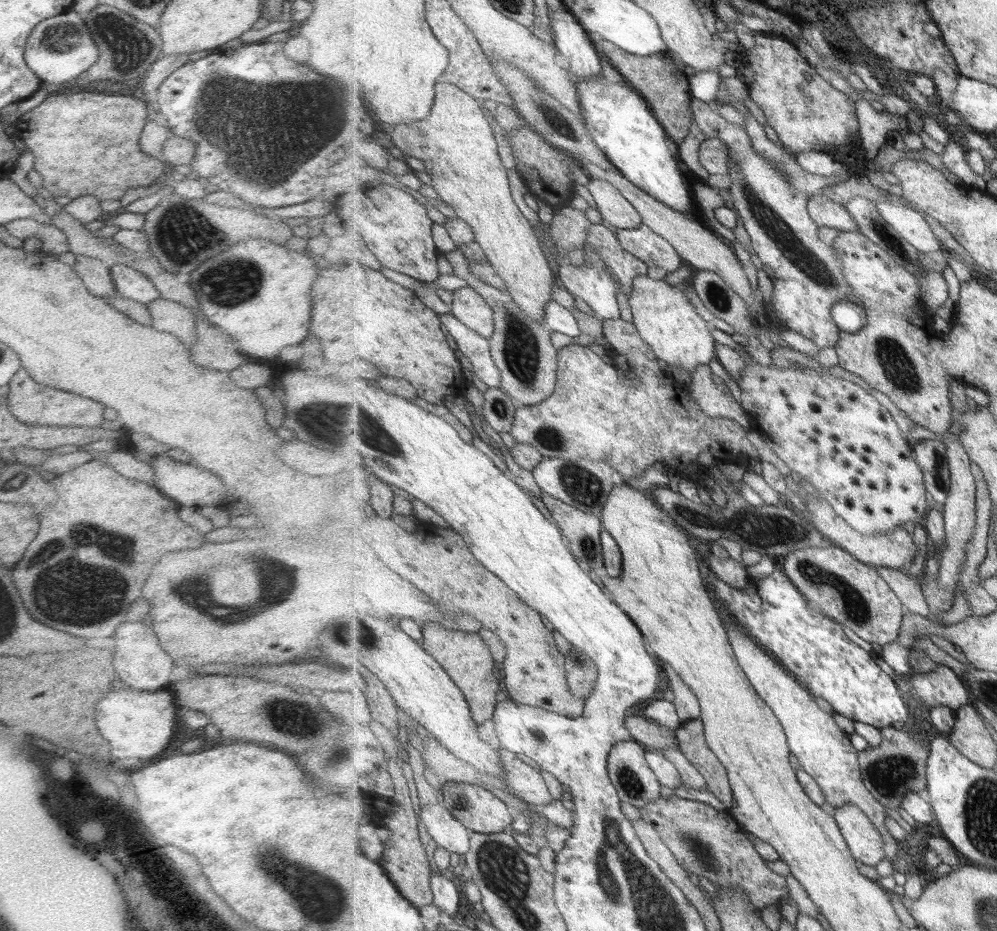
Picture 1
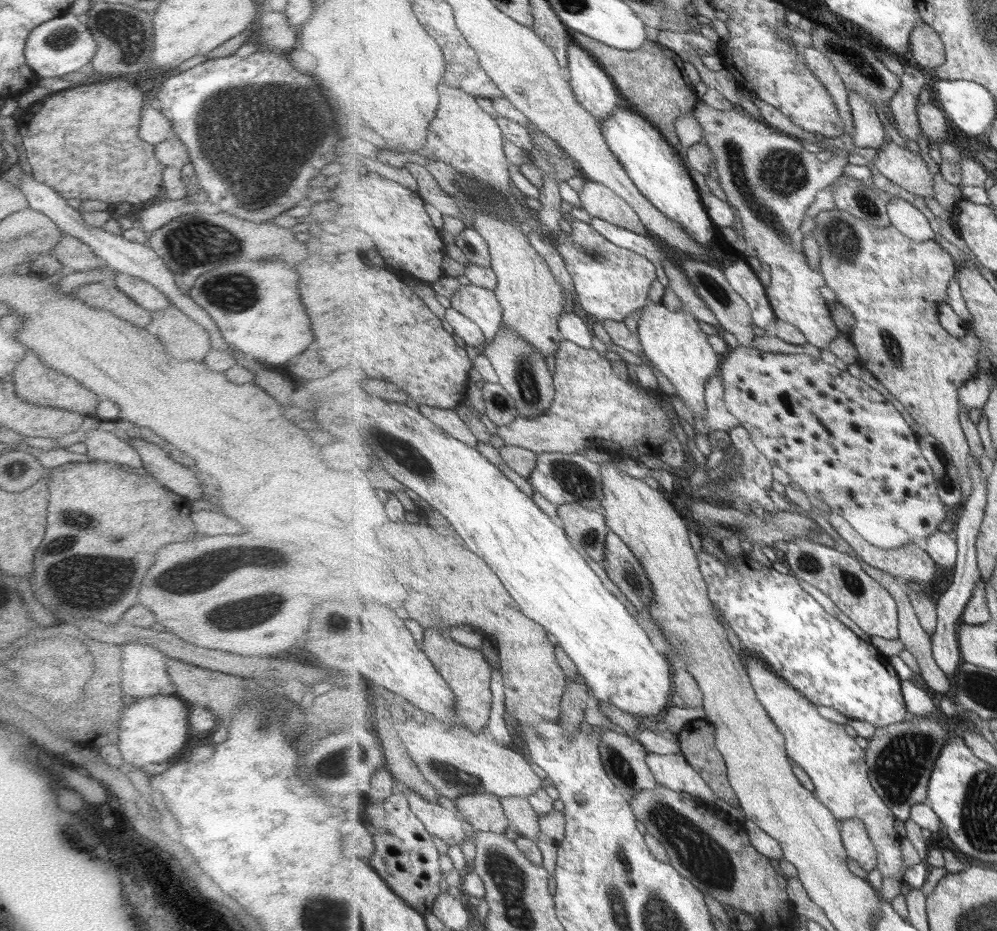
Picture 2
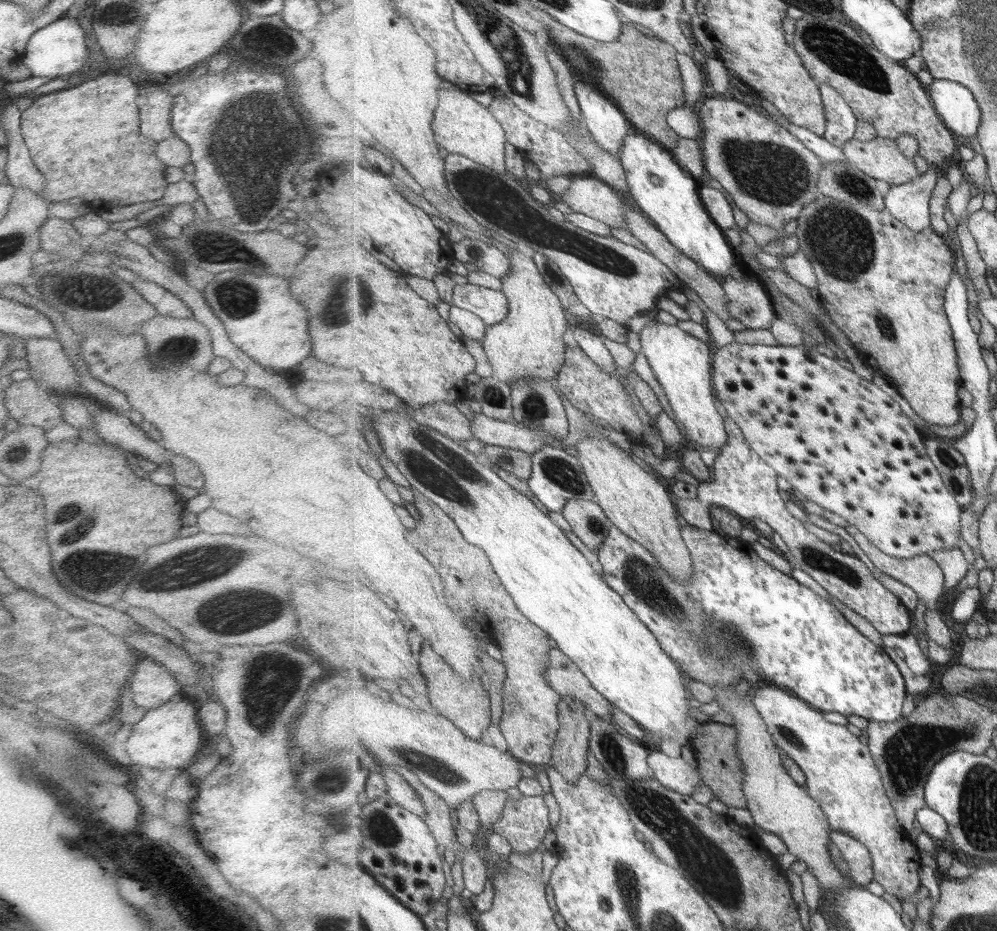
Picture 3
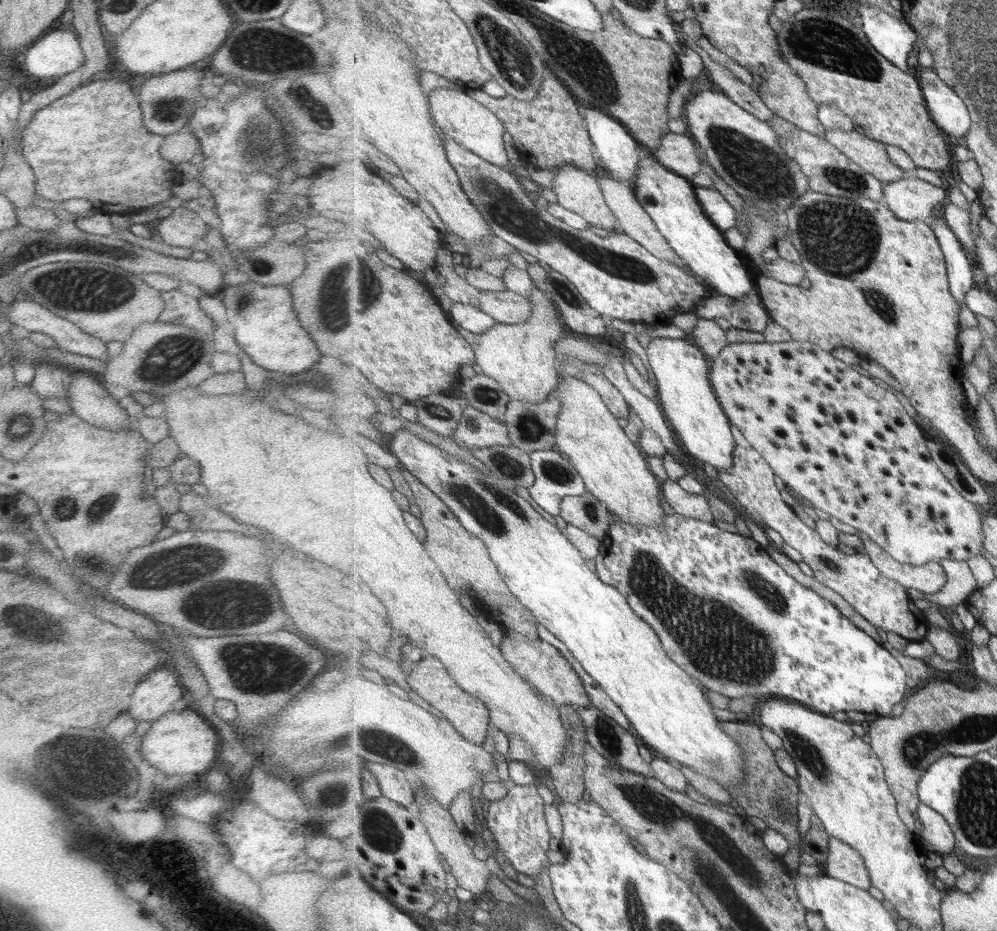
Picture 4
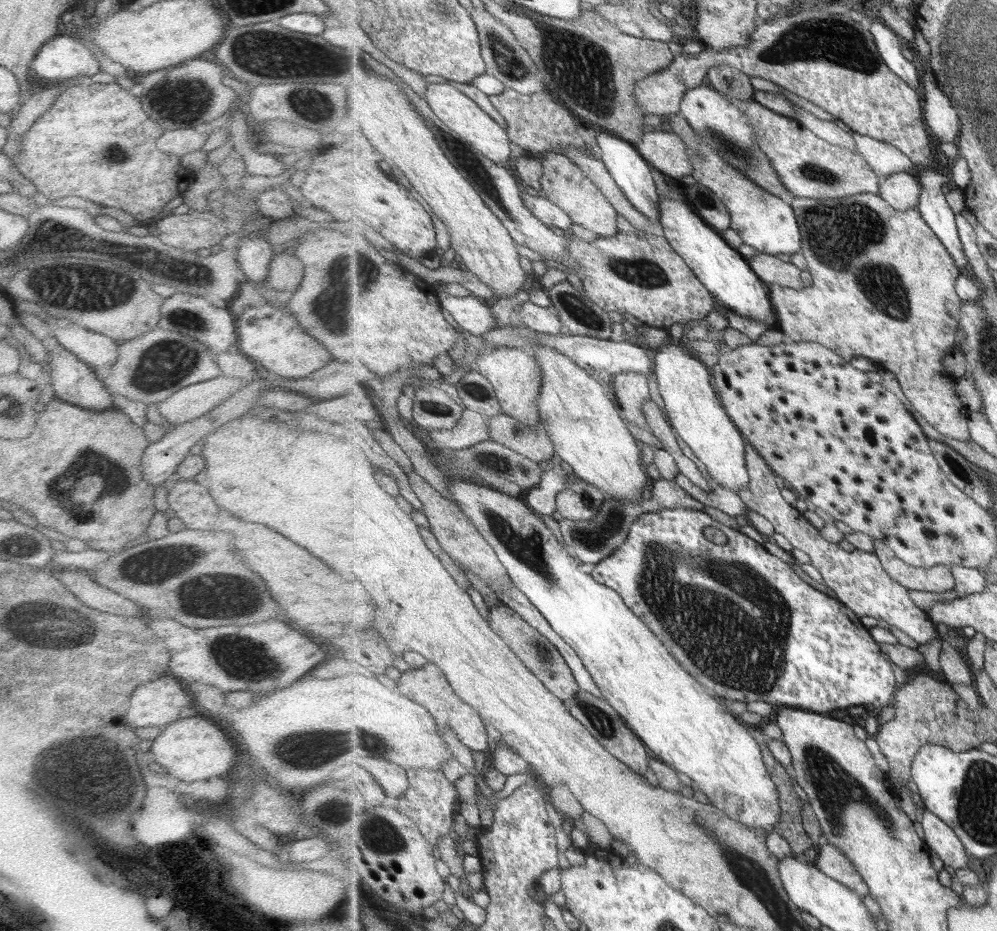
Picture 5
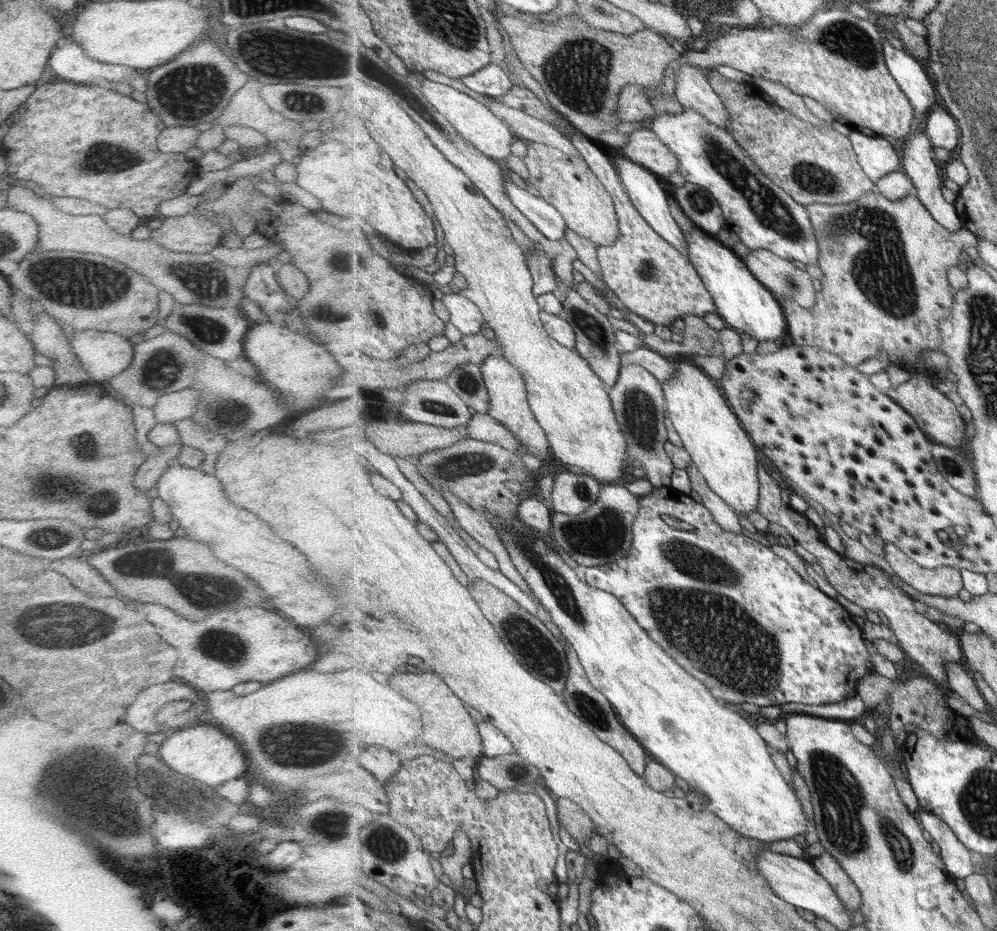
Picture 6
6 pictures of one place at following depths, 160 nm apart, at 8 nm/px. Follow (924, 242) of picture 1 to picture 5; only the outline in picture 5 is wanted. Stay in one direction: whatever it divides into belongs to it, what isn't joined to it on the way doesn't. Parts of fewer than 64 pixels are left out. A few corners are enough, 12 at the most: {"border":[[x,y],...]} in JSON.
{"border":[[915,173],[881,179],[880,195],[901,212],[917,209],[922,186]]}

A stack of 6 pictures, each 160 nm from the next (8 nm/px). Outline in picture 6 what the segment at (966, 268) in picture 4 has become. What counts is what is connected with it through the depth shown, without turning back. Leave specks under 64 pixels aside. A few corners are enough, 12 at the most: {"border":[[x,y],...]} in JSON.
{"border":[[919,124],[898,144],[916,196],[957,232],[960,213],[944,197],[934,145]]}

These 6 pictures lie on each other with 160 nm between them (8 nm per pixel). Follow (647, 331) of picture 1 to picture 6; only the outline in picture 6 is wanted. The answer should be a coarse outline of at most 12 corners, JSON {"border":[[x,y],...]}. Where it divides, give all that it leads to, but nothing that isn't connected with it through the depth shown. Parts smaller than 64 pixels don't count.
{"border":[[674,363],[668,417],[708,485],[760,506],[758,448],[699,366]]}

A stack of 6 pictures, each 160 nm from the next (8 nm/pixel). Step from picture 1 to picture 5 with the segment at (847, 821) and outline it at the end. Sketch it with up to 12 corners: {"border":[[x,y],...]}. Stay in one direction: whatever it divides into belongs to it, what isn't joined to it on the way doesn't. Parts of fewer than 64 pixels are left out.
{"border":[[827,842],[814,864],[862,897],[870,894],[864,876],[845,851]]}

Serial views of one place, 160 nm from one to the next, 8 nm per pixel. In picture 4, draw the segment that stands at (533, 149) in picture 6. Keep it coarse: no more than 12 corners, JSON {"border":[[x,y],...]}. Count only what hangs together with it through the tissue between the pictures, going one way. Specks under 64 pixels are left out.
{"border":[[566,165],[553,192],[592,226],[618,230],[593,173]]}

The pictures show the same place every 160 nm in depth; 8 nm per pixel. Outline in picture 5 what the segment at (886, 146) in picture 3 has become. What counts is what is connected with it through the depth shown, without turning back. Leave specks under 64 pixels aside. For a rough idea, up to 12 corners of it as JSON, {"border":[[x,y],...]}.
{"border":[[793,105],[795,119],[828,141],[857,154],[855,138],[834,122]]}

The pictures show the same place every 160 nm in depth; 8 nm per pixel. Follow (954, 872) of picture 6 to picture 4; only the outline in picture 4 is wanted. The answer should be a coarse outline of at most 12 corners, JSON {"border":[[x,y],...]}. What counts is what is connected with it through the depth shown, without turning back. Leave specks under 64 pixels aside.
{"border":[[923,803],[919,838],[941,856],[953,853],[957,842],[948,820]]}

